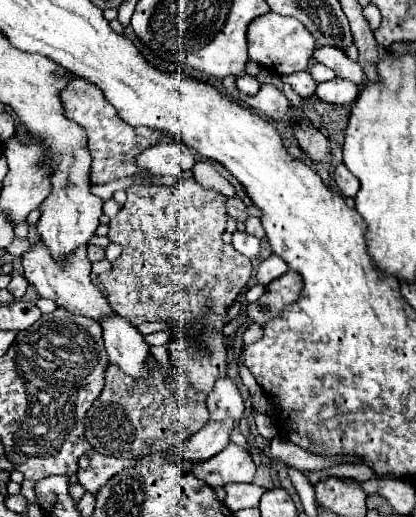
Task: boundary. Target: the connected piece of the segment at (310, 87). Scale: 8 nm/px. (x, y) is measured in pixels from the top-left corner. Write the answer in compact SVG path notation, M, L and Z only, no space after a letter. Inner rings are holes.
M296 72L296 74L290 74L290 76L282 76L282 82L290 84L292 90L302 98L312 96L314 88L316 88L316 82L312 80L312 76L308 72Z

